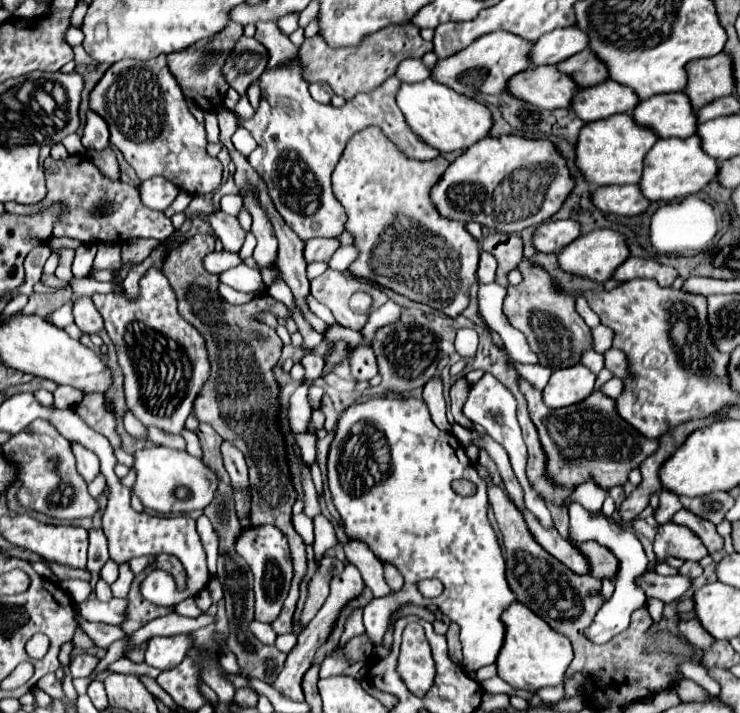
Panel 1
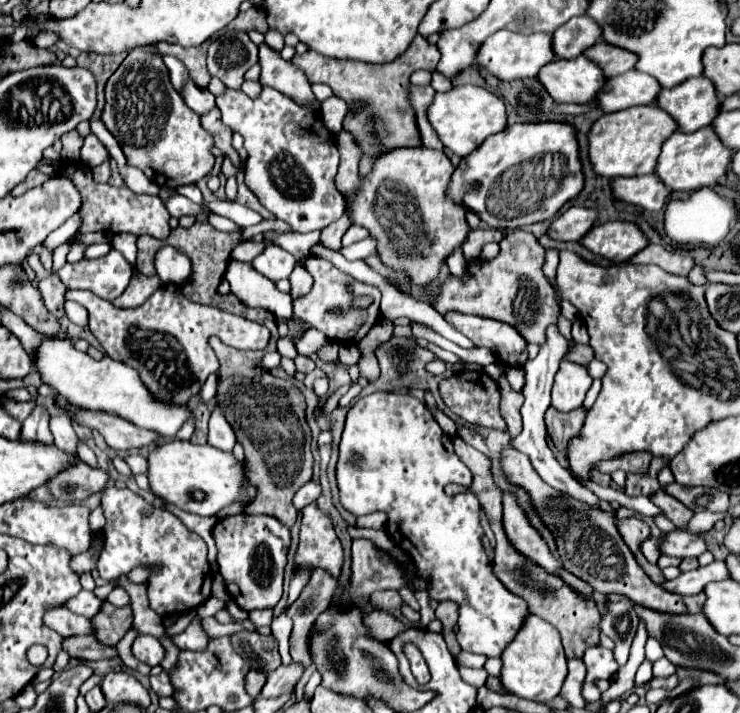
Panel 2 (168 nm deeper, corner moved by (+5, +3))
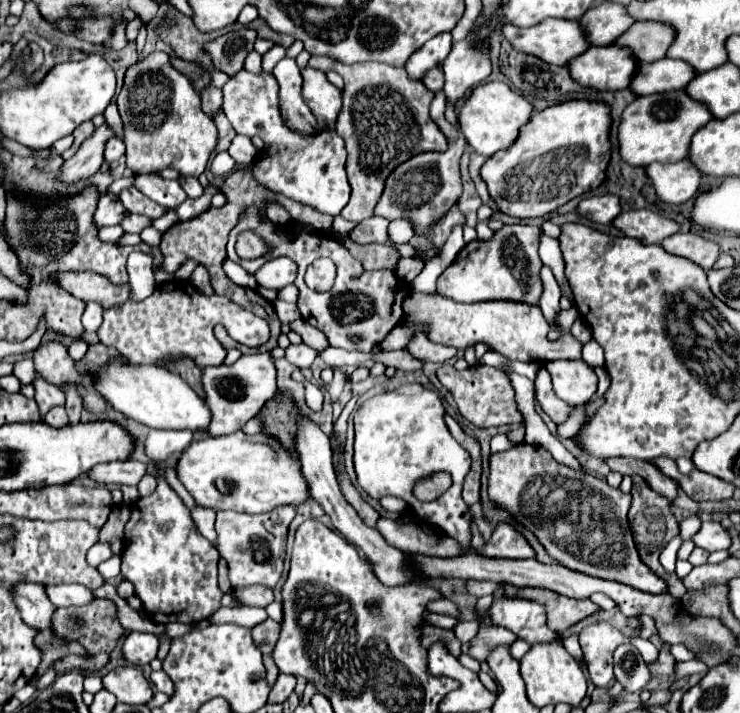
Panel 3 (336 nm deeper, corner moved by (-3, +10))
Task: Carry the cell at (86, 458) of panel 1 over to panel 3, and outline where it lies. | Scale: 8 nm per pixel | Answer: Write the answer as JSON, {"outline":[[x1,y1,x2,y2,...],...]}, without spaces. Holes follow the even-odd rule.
{"outline":[[64,407,50,409,48,415,46,415,46,423,48,423,48,425,54,425,54,427,70,425,70,419,68,419,68,415,66,415,66,409,64,409]]}

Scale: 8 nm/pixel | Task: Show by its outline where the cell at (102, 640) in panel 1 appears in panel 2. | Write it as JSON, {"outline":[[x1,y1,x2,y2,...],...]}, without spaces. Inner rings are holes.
{"outline":[[64,606,48,608,48,612,44,612,44,626,58,632,62,638,92,632,92,624,88,618,76,616,74,612,68,612,68,608,64,608]]}

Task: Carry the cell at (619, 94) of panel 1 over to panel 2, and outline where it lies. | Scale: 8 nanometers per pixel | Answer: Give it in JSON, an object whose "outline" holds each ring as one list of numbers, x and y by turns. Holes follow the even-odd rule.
{"outline":[[632,70,616,78,610,78,606,88,600,90,596,104,604,112,616,112,632,106,654,104,660,90,662,90,660,82,654,80,650,74]]}

